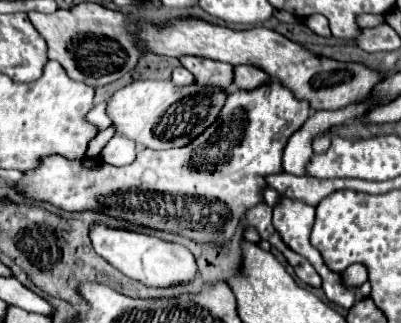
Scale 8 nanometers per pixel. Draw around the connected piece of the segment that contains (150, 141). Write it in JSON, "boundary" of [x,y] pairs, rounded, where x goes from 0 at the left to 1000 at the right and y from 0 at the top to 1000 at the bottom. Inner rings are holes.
{"boundary":[[[334,251],[279,294],[269,313],[269,356],[294,412],[374,461],[429,461],[484,437],[494,412],[514,406],[554,344],[554,325],[579,276],[524,276],[494,257],[439,269],[429,251]]]}

